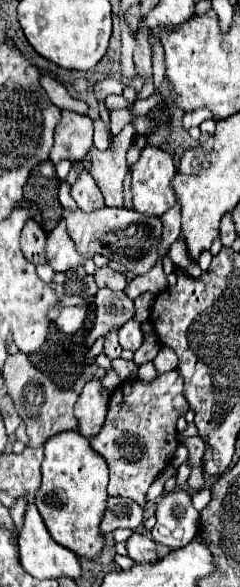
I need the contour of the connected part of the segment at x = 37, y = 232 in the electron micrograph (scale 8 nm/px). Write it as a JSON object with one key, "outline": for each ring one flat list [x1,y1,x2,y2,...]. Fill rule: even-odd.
{"outline":[[26,221,24,229,22,229,22,235,20,235,20,249,22,249,22,255,38,265,38,263,44,263,44,245,46,245,46,233,44,229,36,223,36,221]]}

